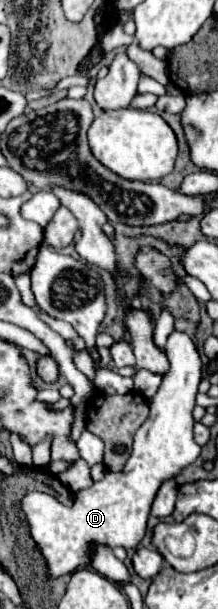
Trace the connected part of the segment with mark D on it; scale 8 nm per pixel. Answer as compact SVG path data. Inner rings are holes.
M177 330L169 336L165 352L167 352L167 358L171 362L171 370L167 372L167 376L163 376L163 382L161 382L157 394L149 400L151 414L135 434L133 452L129 456L125 468L117 474L107 472L107 476L103 480L95 482L91 488L79 490L79 496L75 492L75 498L73 498L71 506L61 504L57 498L45 494L45 492L27 492L21 498L21 510L23 510L23 514L27 518L27 524L29 524L29 536L33 538L33 542L39 548L43 560L47 562L49 578L59 578L59 576L65 576L65 574L73 574L77 568L89 566L91 564L91 548L95 544L97 546L107 546L107 548L115 548L115 546L137 548L139 542L143 540L145 532L147 532L147 518L151 514L151 504L153 504L161 484L165 480L171 480L177 474L181 474L181 470L185 466L189 466L199 456L201 446L193 440L195 420L193 420L191 412L193 412L193 406L195 406L197 384L201 380L201 360L197 356L193 340L185 332L177 332Z

